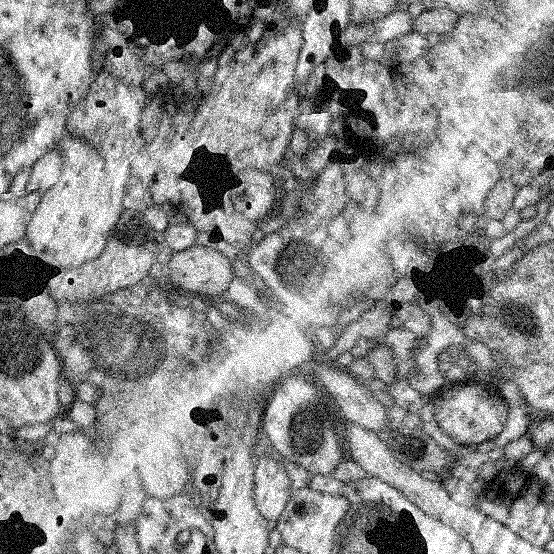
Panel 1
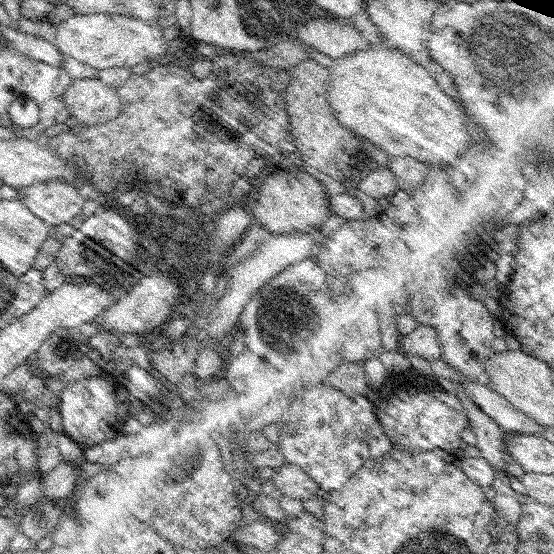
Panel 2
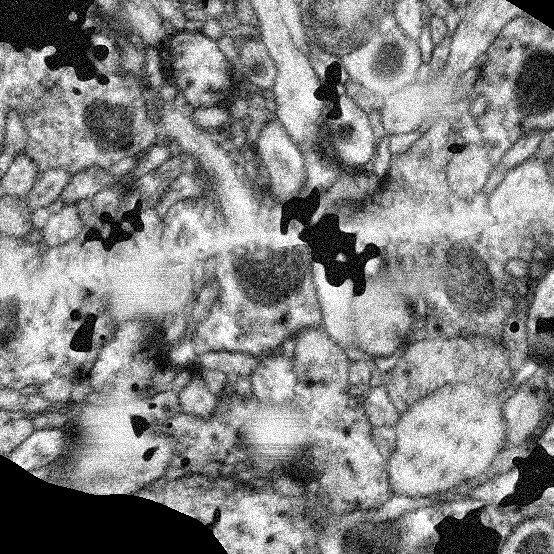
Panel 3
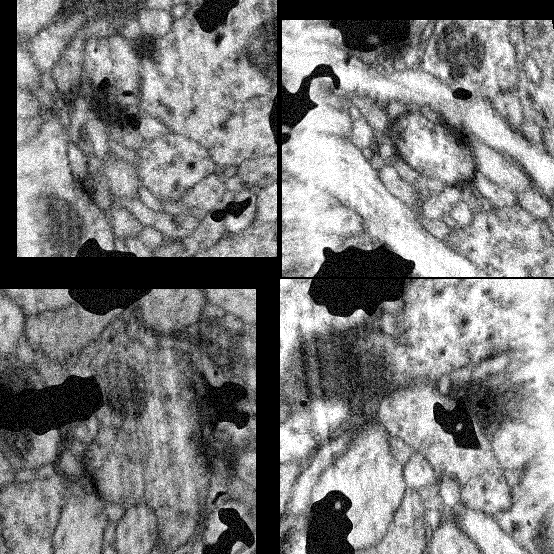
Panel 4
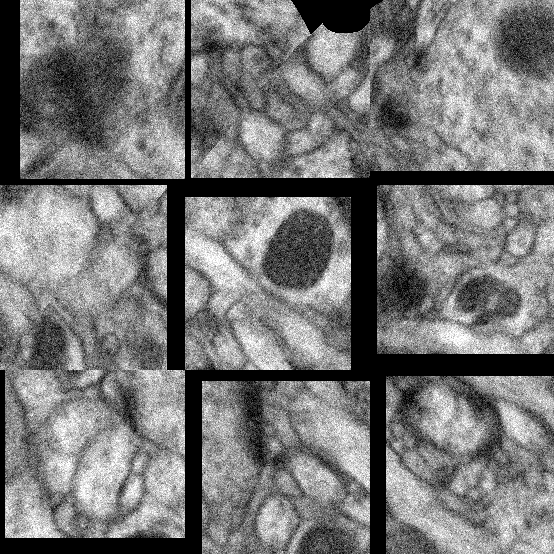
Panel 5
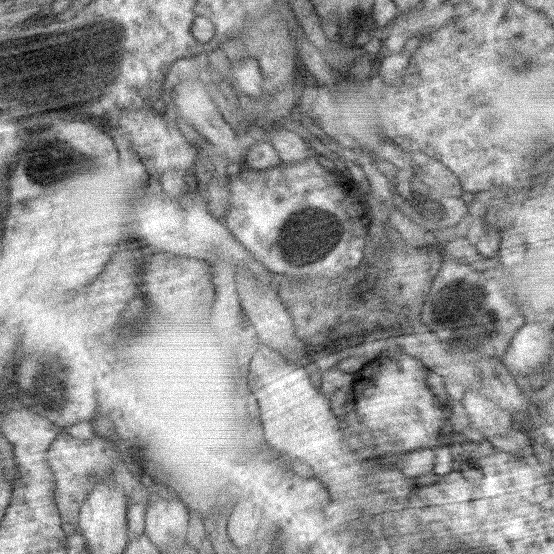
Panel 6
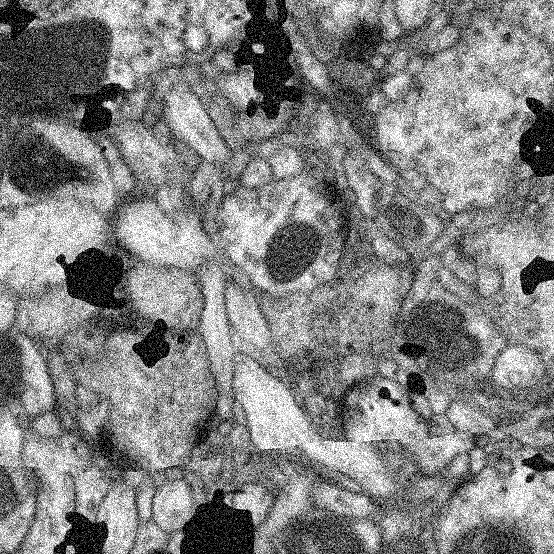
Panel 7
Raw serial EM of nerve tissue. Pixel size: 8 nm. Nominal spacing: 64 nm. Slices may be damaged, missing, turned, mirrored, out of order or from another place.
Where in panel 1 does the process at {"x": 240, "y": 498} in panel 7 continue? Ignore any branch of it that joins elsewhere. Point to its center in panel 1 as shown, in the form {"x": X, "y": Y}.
{"x": 273, "y": 489}

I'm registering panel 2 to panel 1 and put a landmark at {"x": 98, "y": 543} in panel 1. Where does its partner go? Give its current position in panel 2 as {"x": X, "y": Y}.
{"x": 35, "y": 22}

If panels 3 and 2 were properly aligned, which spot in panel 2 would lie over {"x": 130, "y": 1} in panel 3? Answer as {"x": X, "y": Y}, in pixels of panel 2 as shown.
{"x": 54, "y": 490}

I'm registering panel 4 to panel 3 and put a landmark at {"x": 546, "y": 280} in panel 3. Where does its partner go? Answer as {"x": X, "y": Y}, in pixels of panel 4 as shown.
{"x": 53, "y": 442}

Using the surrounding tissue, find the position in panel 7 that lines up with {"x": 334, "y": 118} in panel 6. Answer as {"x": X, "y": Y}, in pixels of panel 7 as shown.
{"x": 330, "y": 129}

